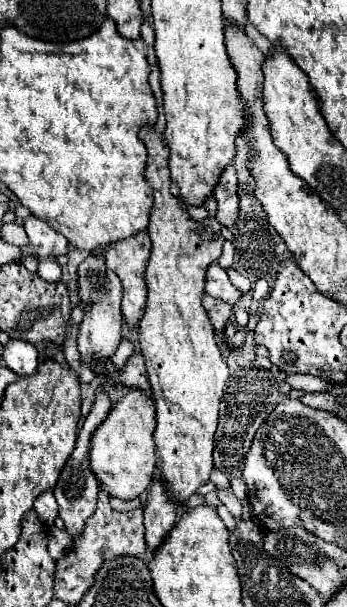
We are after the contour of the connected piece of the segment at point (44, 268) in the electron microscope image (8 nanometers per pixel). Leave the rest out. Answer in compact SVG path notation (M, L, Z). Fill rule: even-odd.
M26 217L24 219L24 229L30 239L30 247L34 249L38 257L38 275L50 283L60 281L62 269L56 263L58 255L68 253L68 241L64 235L54 231L48 223L36 219L36 217Z

